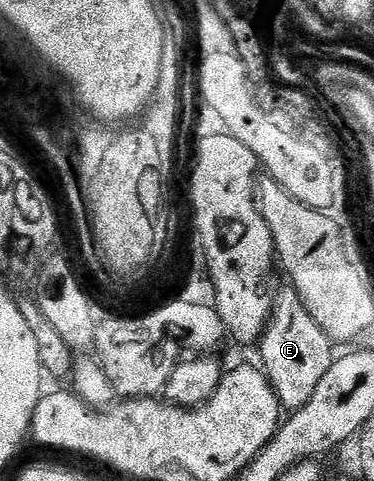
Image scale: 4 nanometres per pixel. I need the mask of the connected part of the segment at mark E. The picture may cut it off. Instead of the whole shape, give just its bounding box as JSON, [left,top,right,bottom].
[261,288,336,412]

